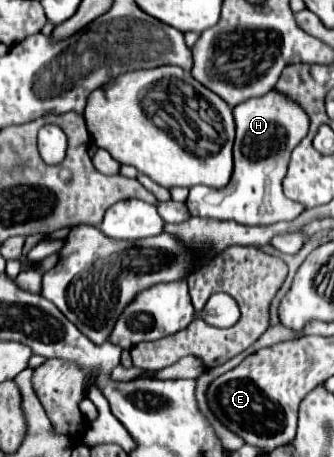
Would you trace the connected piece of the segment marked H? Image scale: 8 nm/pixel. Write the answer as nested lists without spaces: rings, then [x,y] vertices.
[[[272,90],[270,94],[250,98],[234,108],[236,142],[234,142],[234,174],[228,186],[212,190],[206,186],[190,188],[186,206],[192,216],[234,220],[248,226],[264,226],[280,220],[298,218],[304,208],[282,194],[282,180],[288,170],[294,146],[306,136],[310,118],[306,110],[286,94]]]

